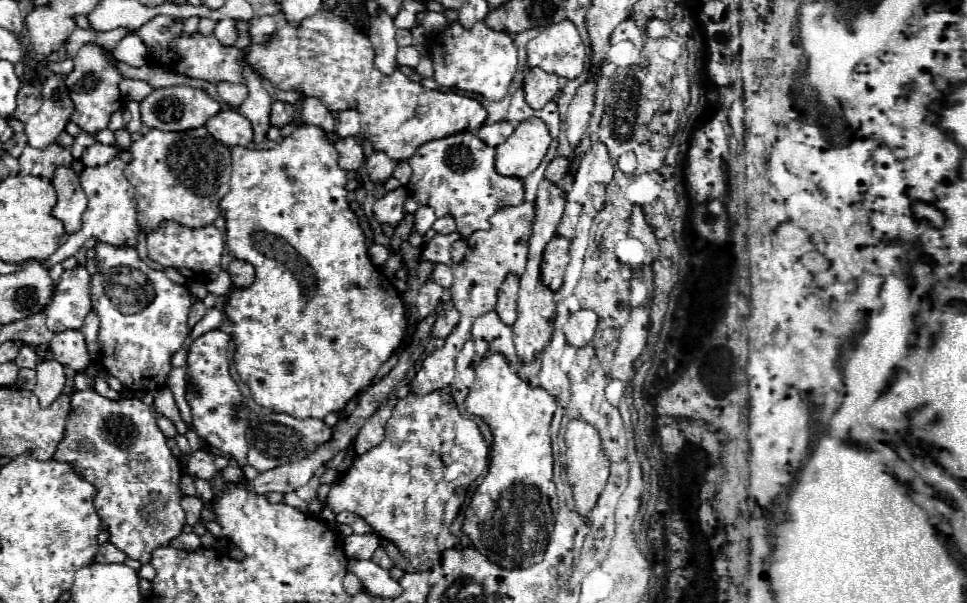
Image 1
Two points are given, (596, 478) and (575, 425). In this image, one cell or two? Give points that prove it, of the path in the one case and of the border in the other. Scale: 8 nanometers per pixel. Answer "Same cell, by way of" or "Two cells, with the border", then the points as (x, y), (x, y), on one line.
Same cell, by way of (588, 472)

